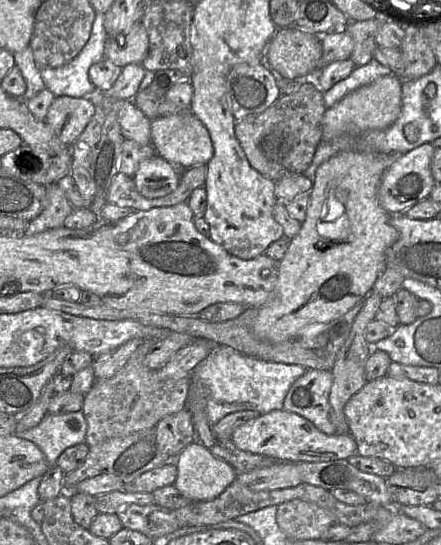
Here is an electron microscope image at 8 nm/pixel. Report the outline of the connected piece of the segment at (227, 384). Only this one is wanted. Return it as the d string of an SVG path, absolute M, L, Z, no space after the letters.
M217 344L208 356L192 370L189 381L190 384L192 382L200 383L205 388L207 415L209 420L215 424L227 414L237 411L252 410L263 414L275 409L282 409L289 388L306 371L307 368L301 365L267 361L242 354L229 346Z

